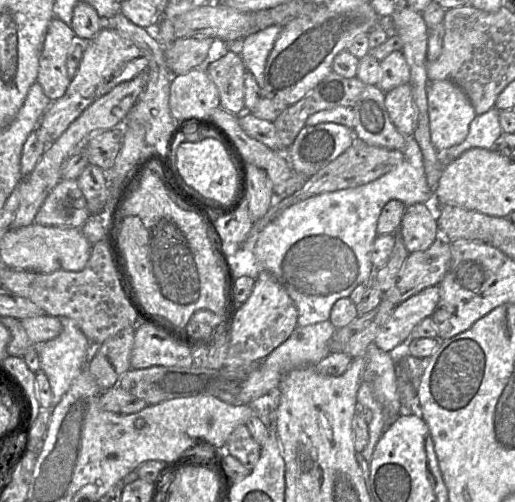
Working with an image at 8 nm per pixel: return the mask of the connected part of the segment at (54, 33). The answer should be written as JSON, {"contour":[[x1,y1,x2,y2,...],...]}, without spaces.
{"contour":[[54,17,49,23,39,57,36,82,51,101,62,97,71,82,66,61,74,37,71,27,60,19]]}

